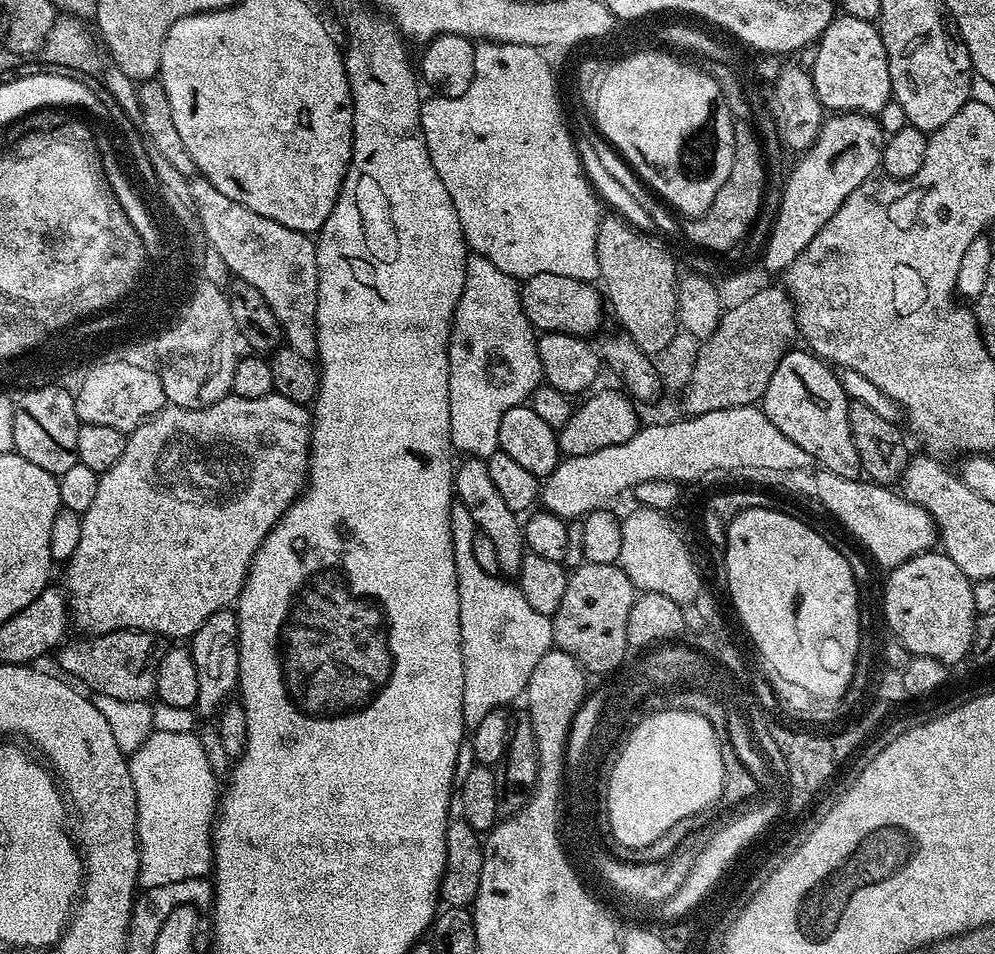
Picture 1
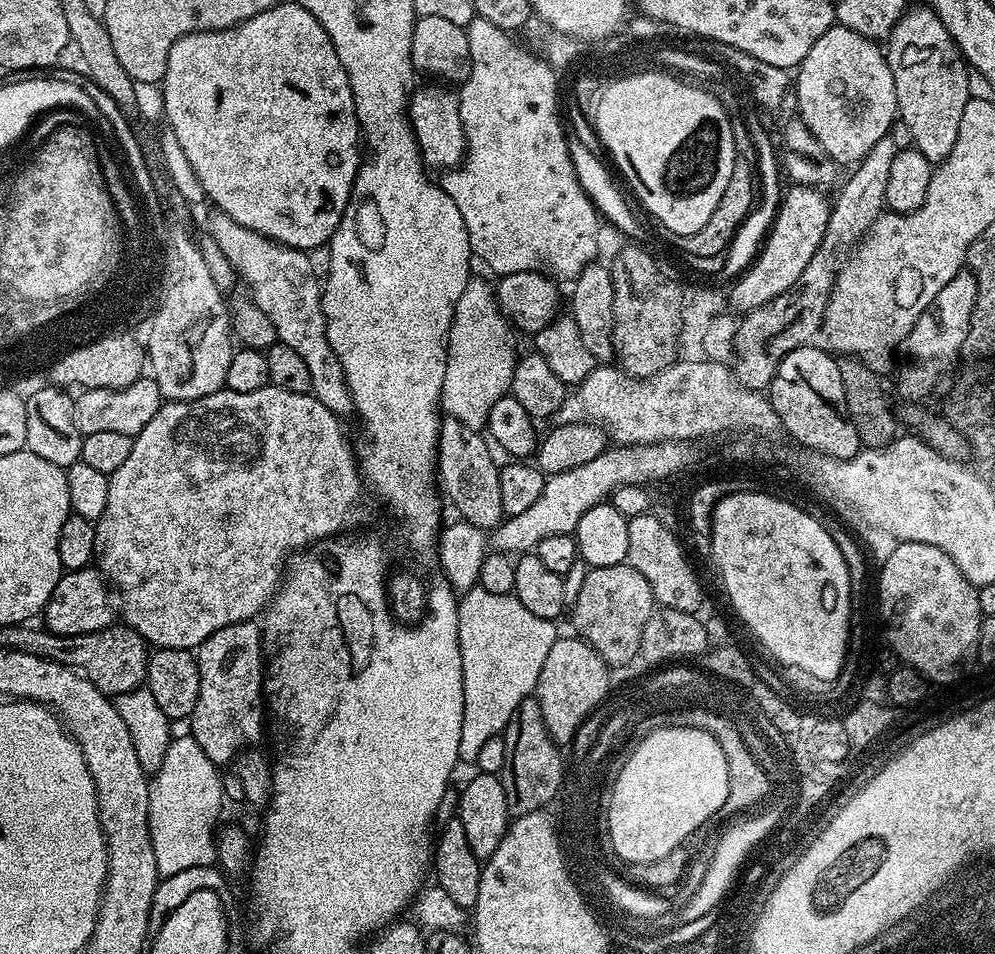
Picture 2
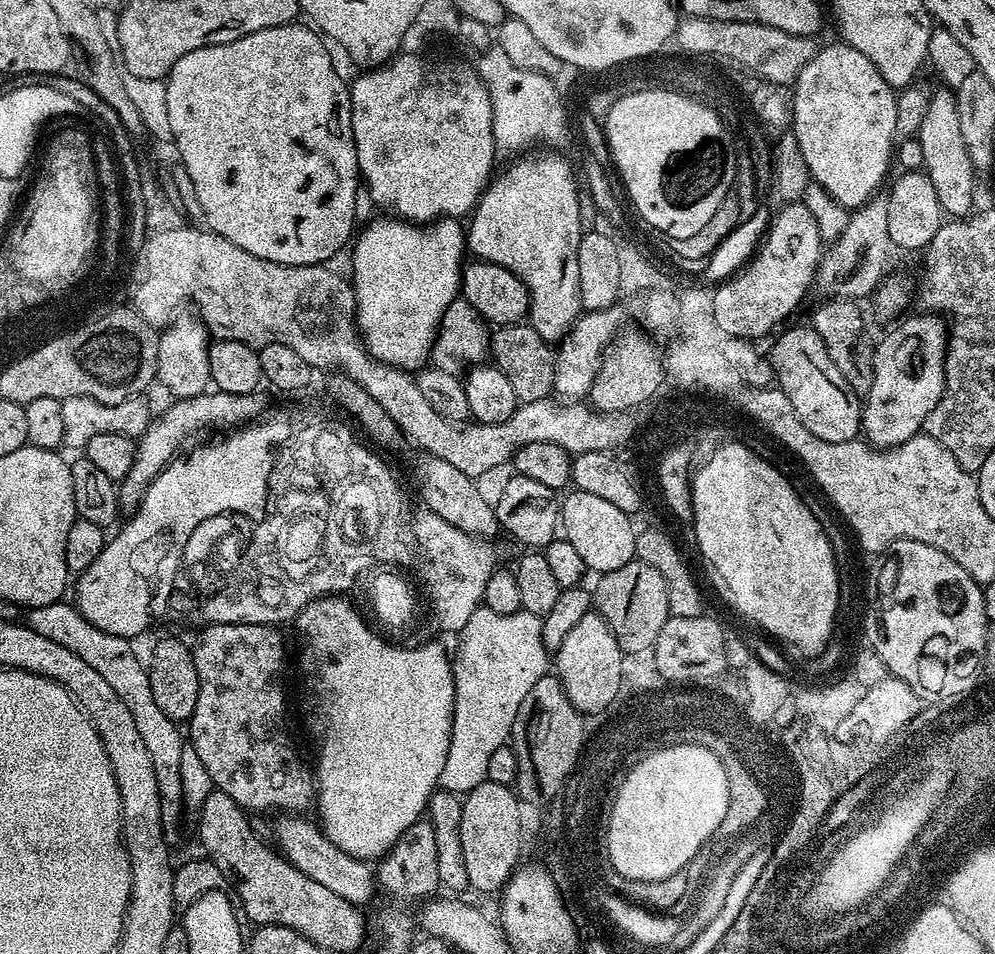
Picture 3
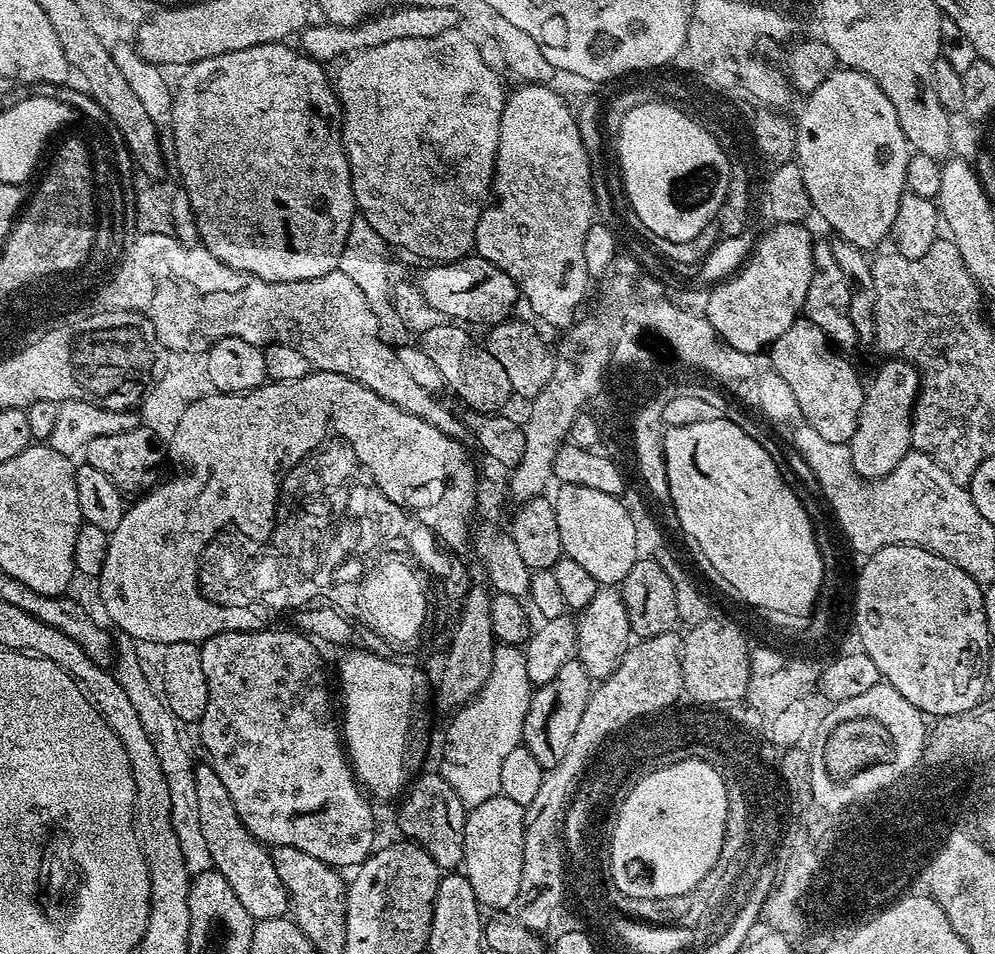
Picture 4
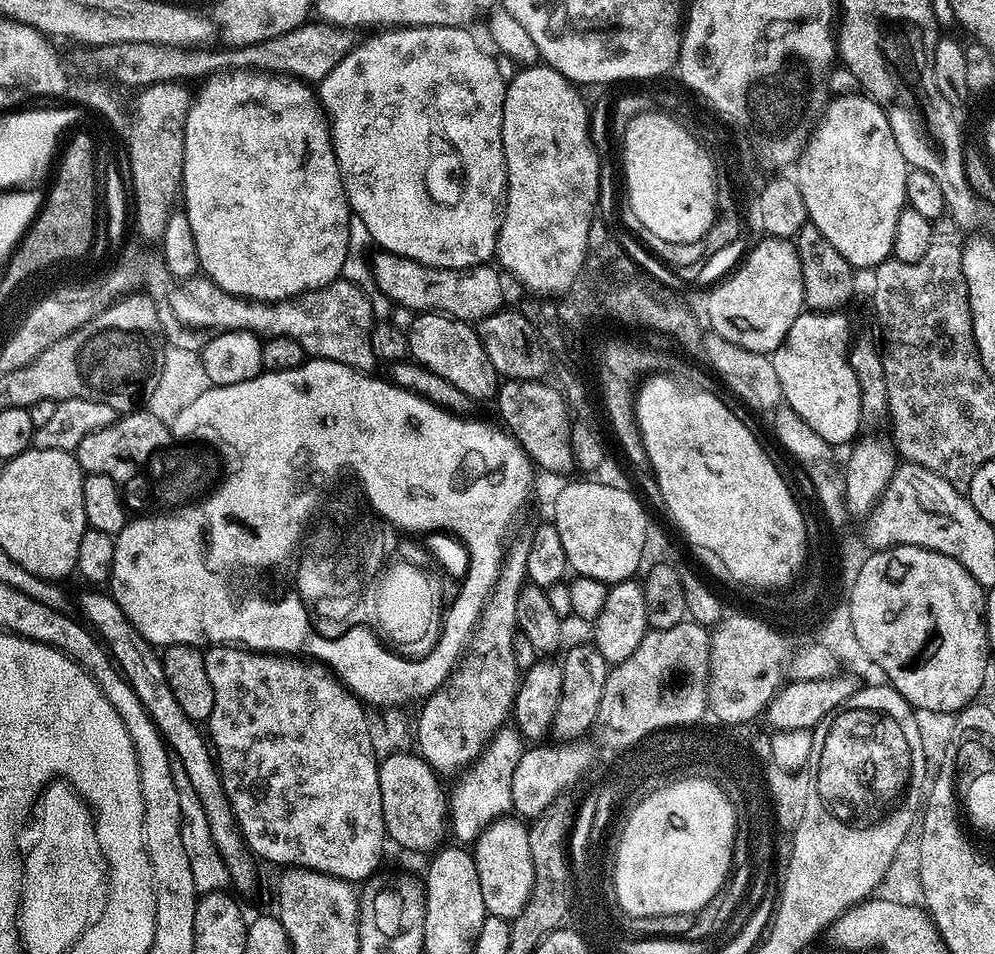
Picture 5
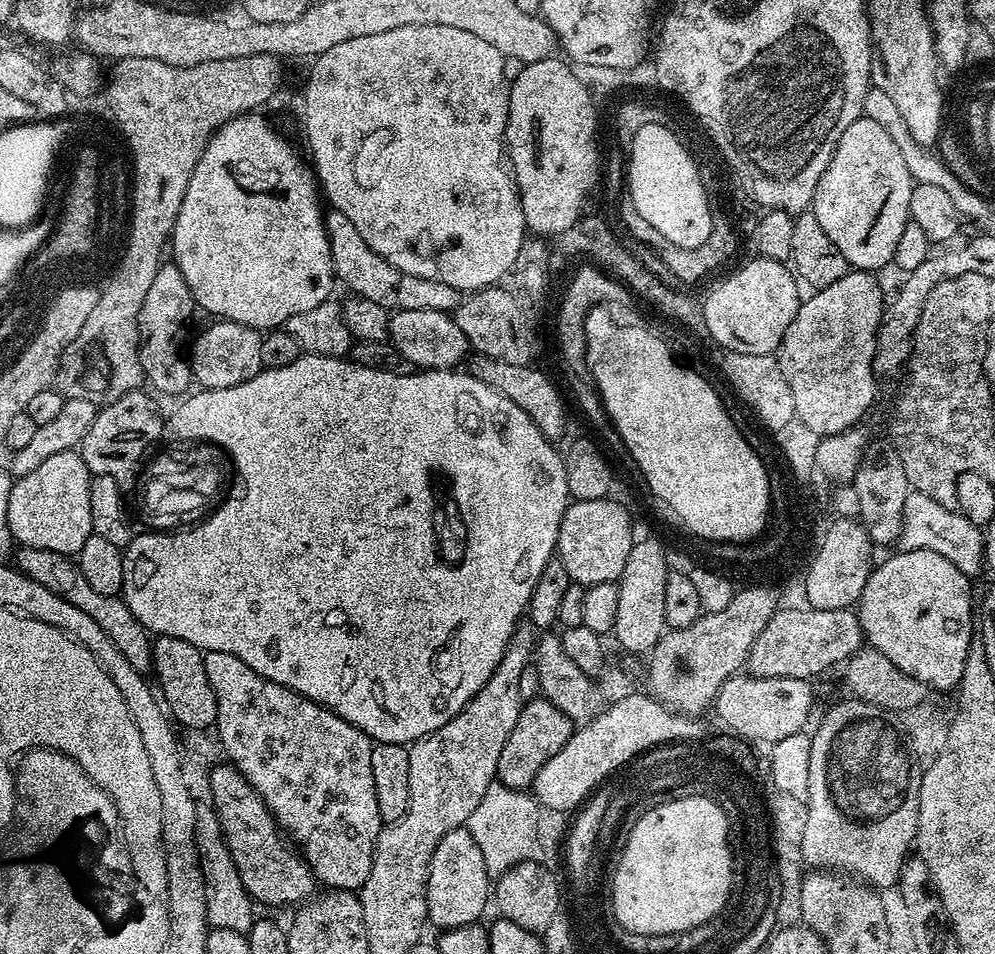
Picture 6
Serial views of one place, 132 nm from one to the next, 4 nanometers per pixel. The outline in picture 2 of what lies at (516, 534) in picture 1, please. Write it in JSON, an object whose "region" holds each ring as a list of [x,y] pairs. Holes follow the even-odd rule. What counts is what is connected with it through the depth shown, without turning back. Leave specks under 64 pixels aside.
{"region":[[[451,418],[441,419],[440,441],[436,447],[436,471],[439,487],[446,500],[448,495],[449,502],[456,507],[456,512],[460,515],[457,517],[465,524],[494,530],[506,519],[502,510],[502,490],[498,486],[501,465],[496,464],[492,457],[493,449],[489,441],[480,435],[477,429],[462,422]]]}

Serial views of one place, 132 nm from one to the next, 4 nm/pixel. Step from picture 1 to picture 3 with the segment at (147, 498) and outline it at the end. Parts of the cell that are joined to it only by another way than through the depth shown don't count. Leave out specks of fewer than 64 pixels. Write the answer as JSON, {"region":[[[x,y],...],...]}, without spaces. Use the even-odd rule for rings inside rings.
{"region":[[[216,390],[211,394],[193,396],[191,398],[177,399],[165,410],[153,419],[151,426],[139,437],[136,445],[136,457],[134,466],[130,466],[130,474],[126,474],[124,480],[119,481],[118,491],[121,505],[125,509],[135,509],[140,499],[144,497],[144,491],[148,489],[148,483],[154,479],[167,464],[172,463],[176,448],[176,436],[172,432],[188,432],[192,428],[192,412],[256,412],[260,408],[259,395],[231,396],[225,392]]]}

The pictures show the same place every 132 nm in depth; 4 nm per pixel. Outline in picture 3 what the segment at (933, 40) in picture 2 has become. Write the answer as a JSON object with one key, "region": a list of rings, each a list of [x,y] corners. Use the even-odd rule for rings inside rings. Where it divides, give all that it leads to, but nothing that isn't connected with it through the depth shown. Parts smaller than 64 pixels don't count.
{"region":[[[933,91],[929,95],[928,109],[921,120],[918,139],[922,146],[924,168],[930,182],[934,182],[934,190],[938,193],[941,209],[949,217],[964,218],[973,211],[972,199],[976,196],[976,176],[978,176],[978,172],[977,169],[972,167],[972,159],[966,150],[964,131],[958,122],[956,97],[951,91],[943,91]]]}

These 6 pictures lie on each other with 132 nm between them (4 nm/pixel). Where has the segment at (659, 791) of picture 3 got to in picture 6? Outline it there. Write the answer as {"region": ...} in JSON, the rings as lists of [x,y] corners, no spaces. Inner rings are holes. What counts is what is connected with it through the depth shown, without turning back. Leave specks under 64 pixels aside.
{"region":[[[690,796],[690,797],[682,797],[677,800],[667,799],[663,804],[654,805],[652,808],[641,811],[639,813],[641,816],[637,818],[636,825],[633,826],[632,829],[628,832],[628,841],[624,844],[624,853],[620,856],[620,865],[616,868],[616,873],[612,872],[610,876],[610,885],[611,885],[611,900],[613,902],[613,914],[616,916],[616,923],[619,925],[623,931],[633,932],[634,934],[674,934],[675,932],[685,932],[686,930],[690,930],[694,926],[698,926],[702,922],[706,922],[707,920],[715,920],[721,914],[720,911],[724,908],[724,903],[728,900],[728,895],[733,895],[734,886],[732,890],[732,852],[728,849],[728,830],[730,831],[730,823],[728,816],[723,812],[723,810],[719,807],[719,805],[712,800],[708,796]]]}

